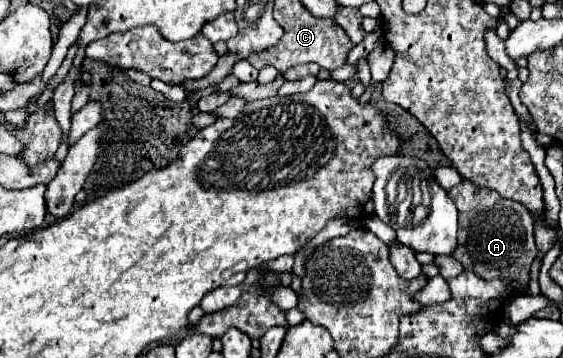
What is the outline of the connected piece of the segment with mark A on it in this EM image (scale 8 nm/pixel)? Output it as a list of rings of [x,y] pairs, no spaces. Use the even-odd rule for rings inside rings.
[[[461,181],[453,189],[449,189],[451,199],[459,211],[459,233],[457,233],[457,249],[453,257],[463,265],[463,269],[473,271],[481,279],[497,279],[507,277],[517,281],[519,285],[529,281],[531,263],[537,257],[533,217],[525,205],[517,201],[503,199],[493,189],[483,189],[471,181]]]

